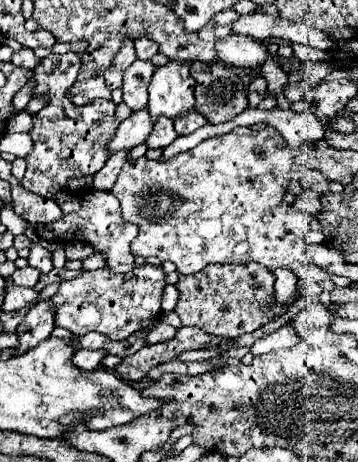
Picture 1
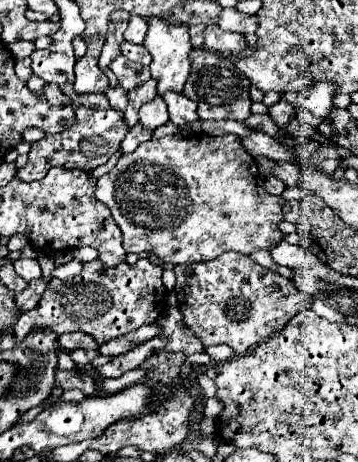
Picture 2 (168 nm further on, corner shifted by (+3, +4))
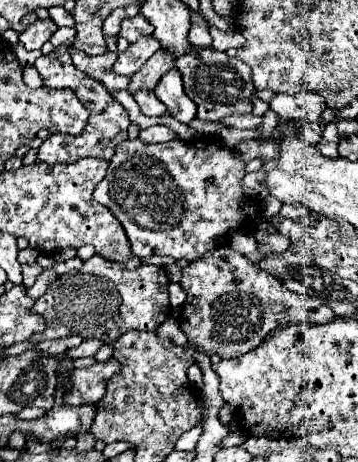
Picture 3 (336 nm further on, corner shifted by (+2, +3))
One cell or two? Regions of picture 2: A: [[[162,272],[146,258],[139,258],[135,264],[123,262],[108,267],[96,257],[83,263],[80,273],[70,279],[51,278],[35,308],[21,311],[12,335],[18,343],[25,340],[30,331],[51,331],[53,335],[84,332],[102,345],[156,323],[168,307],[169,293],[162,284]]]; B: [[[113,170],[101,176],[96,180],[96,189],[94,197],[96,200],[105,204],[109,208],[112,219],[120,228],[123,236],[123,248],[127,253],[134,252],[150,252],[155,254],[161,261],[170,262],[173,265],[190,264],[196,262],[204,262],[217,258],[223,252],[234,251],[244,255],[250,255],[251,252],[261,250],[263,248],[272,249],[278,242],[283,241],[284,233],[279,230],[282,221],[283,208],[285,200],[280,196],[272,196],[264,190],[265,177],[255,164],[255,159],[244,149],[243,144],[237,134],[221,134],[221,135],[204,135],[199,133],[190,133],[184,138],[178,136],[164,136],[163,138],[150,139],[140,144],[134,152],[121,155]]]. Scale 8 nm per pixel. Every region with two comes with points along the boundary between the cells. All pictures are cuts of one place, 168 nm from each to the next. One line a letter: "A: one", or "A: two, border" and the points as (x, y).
A: one
B: one

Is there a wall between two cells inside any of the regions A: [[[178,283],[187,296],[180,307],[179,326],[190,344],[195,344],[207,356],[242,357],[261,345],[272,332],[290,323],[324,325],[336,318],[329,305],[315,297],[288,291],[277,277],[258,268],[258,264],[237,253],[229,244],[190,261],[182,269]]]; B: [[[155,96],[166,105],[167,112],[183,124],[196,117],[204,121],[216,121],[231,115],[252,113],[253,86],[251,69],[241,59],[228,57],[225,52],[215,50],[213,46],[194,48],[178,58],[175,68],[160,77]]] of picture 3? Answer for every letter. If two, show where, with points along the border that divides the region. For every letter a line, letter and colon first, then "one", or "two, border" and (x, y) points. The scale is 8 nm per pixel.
A: one
B: two, border (176, 67), (180, 73), (184, 92), (196, 107), (196, 116)

